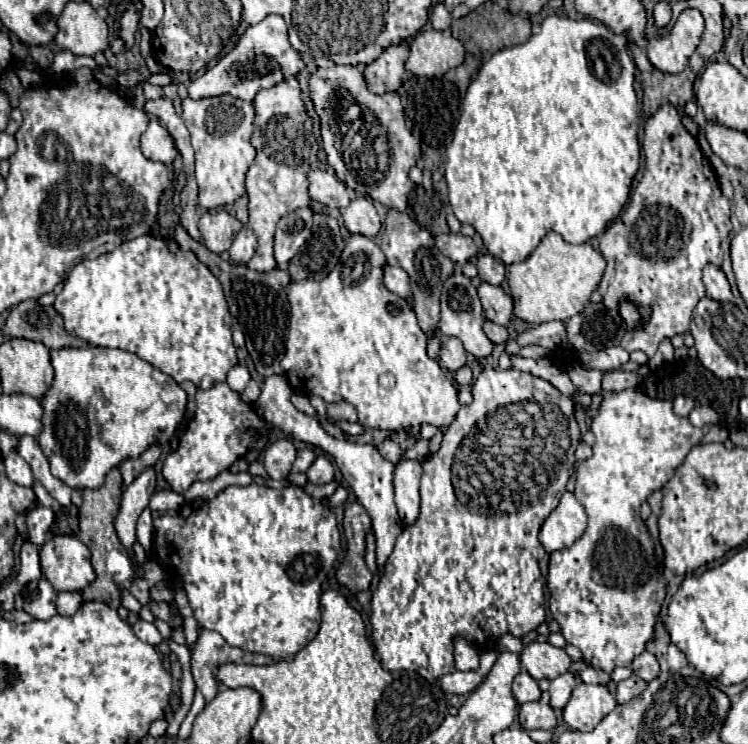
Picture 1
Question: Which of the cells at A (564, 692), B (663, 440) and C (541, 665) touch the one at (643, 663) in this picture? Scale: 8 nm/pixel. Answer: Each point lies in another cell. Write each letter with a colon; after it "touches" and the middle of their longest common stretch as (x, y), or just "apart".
A: apart
B: touches (636, 656)
C: apart

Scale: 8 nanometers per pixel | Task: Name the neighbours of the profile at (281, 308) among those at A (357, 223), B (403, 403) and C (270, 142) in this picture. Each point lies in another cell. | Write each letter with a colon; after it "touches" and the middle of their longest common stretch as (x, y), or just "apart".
A: apart
B: touches (287, 327)
C: touches (259, 271)

